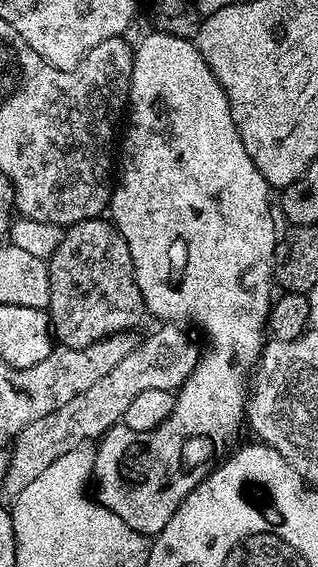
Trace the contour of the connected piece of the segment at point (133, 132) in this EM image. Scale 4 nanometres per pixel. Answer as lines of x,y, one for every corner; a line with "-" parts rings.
155,30
149,31
149,36
134,48
132,58
132,77
130,78
130,90
128,91
128,102
126,105
126,124
128,120
128,133
123,133
124,157
119,157
118,164
124,167
124,173
119,173
118,183
113,187
110,201
111,223
126,238
130,246
130,258
134,266
134,274
138,282
138,290
144,299
144,307
147,315
157,316
160,322
185,322
193,320
198,327
204,331
208,339
208,349
203,349
200,361
196,363
196,369
186,378
186,382
175,393
176,404
170,410
168,417
154,430
139,432
130,430
124,423
118,423
111,430
100,437
99,442
104,445
100,448
100,457
94,460
96,473
100,480
100,496
104,496
104,504
112,504
112,509
120,512
120,516
127,521
128,525
134,526
134,530
140,530
149,538
155,538
174,518
178,506
184,499
198,487
202,481
208,479
208,473
221,458
227,457
237,447
236,439
240,436
240,427
243,429
246,424
246,405
248,403
248,389
252,369
255,368
260,353
266,343
266,325
268,323
268,311
272,309
274,299
274,265
276,262
276,246
278,243
278,232
276,236
276,220
272,217
272,208
268,205
270,189
266,178
254,166
250,154
246,154
246,146
242,146
242,138
238,134
238,126
230,114
230,102
210,66
206,66
206,58
196,49
195,43
191,40
174,38
165,32

